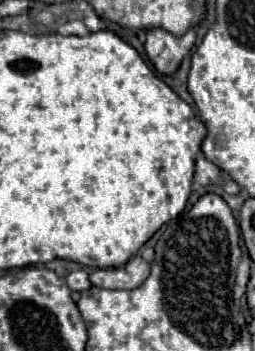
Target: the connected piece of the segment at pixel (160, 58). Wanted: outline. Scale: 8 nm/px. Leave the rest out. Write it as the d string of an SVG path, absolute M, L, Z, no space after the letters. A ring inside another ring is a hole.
M154 28L146 34L146 54L155 70L160 74L174 74L182 62L182 58L192 50L196 42L196 32L188 30L184 36L174 36L170 32L162 32Z

